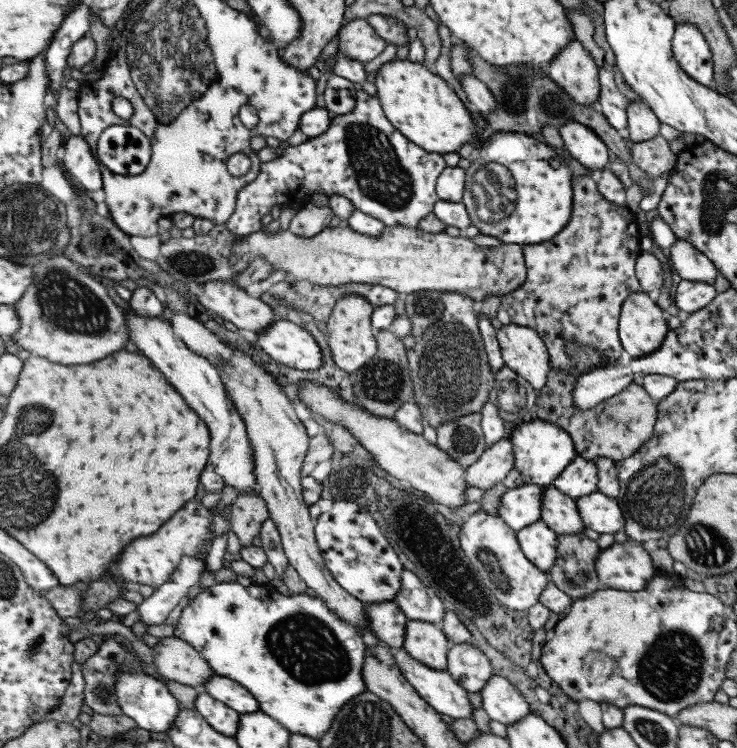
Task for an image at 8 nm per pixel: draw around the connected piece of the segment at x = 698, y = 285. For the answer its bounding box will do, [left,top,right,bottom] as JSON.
[674,279,716,312]

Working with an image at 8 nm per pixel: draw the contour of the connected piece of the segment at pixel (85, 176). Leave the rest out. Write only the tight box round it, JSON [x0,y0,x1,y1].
[61,134,102,191]

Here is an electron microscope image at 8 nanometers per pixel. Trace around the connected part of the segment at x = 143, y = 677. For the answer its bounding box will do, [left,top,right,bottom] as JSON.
[115,672,180,732]

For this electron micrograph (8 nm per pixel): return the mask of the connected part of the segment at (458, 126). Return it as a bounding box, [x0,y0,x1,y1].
[375,60,475,155]

